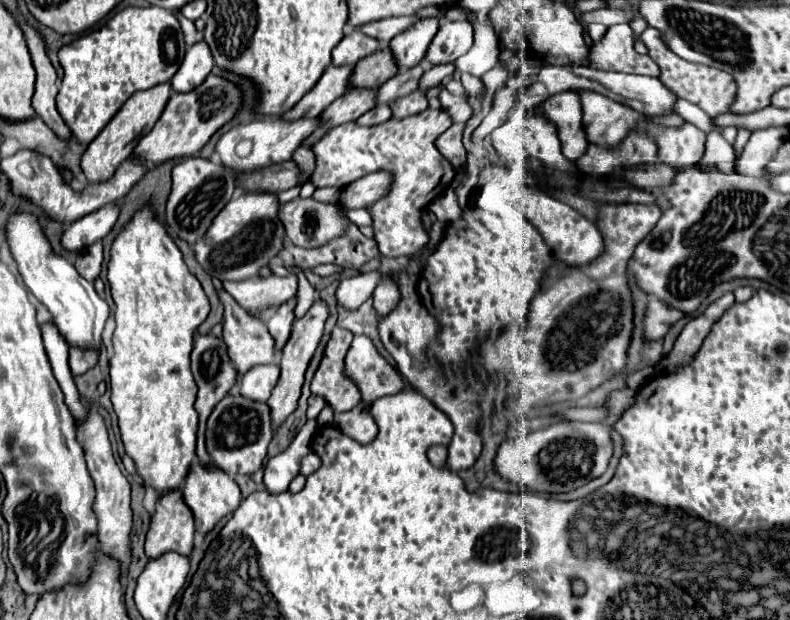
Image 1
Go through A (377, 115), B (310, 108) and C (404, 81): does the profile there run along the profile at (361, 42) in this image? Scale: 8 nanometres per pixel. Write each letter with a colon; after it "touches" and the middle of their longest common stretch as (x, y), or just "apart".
A: apart
B: touches (342, 65)
C: apart

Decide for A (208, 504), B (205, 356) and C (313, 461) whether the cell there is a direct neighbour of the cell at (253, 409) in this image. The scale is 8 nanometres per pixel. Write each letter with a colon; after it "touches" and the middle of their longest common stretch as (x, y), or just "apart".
A: touches (223, 471)
B: touches (206, 427)
C: apart

